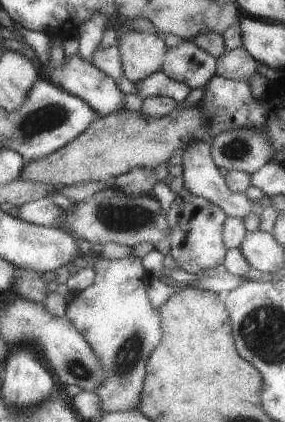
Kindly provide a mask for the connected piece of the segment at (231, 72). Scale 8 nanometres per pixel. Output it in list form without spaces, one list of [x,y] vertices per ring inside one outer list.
[[[244,47],[226,49],[217,58],[217,74],[221,77],[249,82],[249,78],[255,72],[257,72],[257,62]]]

